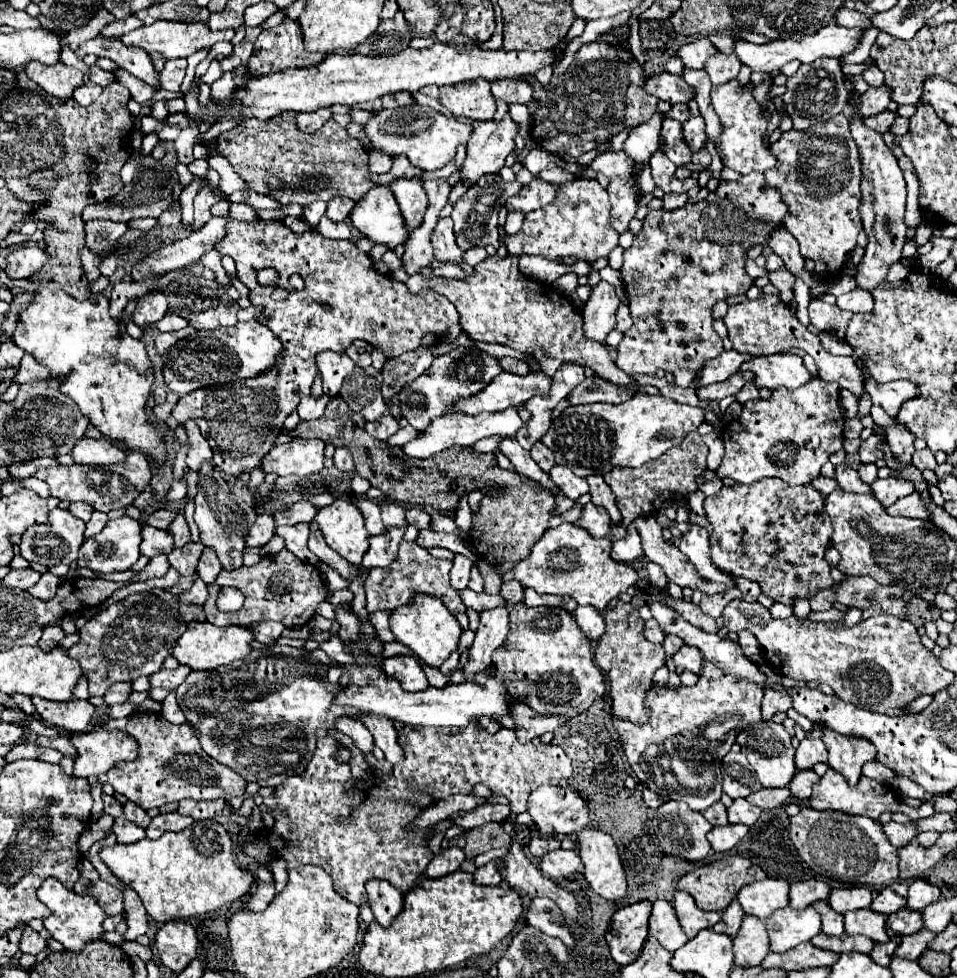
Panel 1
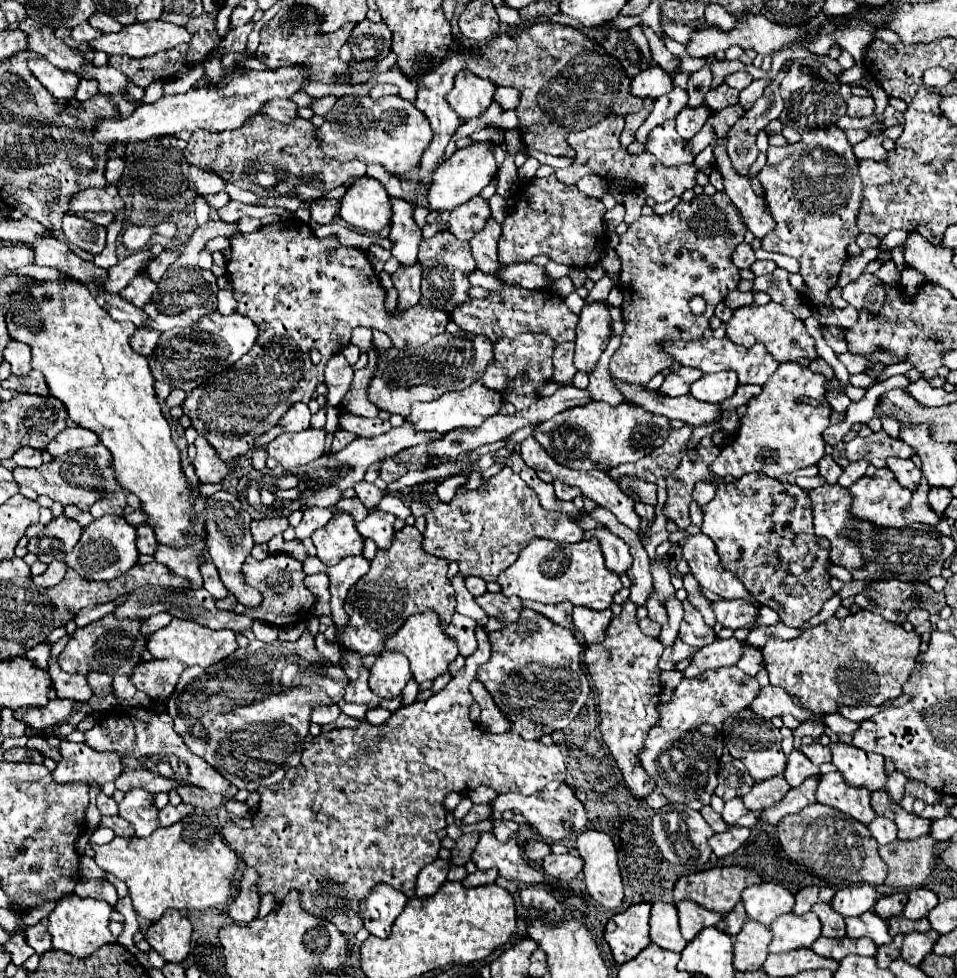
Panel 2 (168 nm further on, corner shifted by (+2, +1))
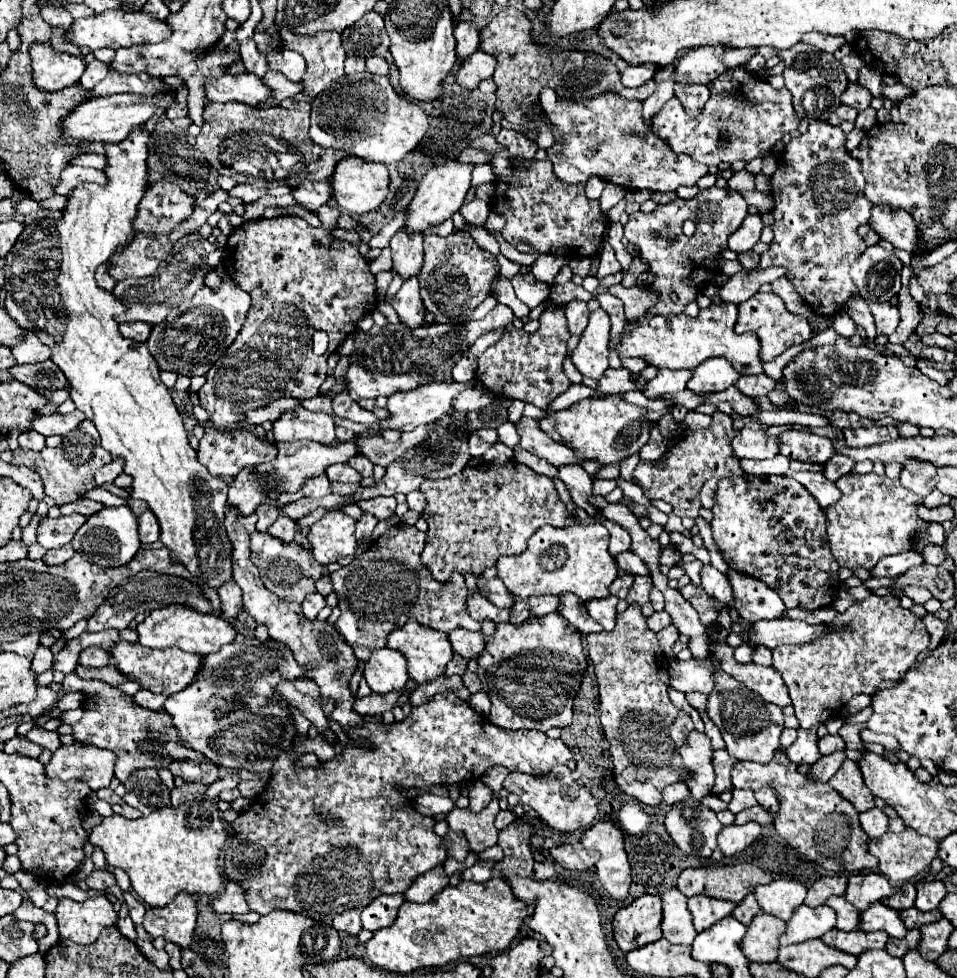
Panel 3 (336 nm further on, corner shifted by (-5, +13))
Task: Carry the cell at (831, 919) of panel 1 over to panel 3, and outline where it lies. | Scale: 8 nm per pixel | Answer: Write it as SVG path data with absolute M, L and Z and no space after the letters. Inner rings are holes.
M833 896L827 900L827 906L831 906L837 912L837 928L839 930L855 930L859 928L859 910L851 906L843 896Z

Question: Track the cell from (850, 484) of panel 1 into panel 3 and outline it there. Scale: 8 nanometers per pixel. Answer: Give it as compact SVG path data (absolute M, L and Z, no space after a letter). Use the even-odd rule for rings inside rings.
M785 430L779 434L779 454L799 460L825 464L835 454L833 444L825 436L817 436L805 430Z

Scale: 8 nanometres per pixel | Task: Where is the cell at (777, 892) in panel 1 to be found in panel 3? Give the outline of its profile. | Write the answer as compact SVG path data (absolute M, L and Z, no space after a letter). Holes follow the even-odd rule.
M779 878L779 880L773 880L771 884L755 888L755 898L761 910L785 922L791 918L793 910L803 904L805 894L807 894L807 888L801 882L793 882L785 878Z

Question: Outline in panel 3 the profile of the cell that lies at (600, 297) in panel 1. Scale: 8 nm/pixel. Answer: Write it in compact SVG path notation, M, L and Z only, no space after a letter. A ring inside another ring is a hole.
M595 310L589 316L589 324L583 330L583 336L577 348L571 352L571 362L575 368L593 380L599 380L609 368L609 330L611 322L605 310Z

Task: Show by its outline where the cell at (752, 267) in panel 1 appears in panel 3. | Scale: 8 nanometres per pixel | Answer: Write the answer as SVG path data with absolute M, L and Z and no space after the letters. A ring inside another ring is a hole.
M749 214L743 220L743 224L739 226L739 230L729 236L729 250L733 250L733 252L747 252L747 250L751 250L759 242L761 230L763 230L761 214Z

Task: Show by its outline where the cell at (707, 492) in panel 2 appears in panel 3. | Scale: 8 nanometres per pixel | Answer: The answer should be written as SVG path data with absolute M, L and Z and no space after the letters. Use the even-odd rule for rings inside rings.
M711 478L711 480L703 486L703 490L701 490L701 502L703 502L703 508L707 508L707 510L711 510L711 508L715 506L715 490L717 490L717 482L719 482L719 480Z

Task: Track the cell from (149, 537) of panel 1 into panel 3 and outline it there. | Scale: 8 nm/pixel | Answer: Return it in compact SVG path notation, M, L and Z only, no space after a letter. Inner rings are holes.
M143 512L139 516L139 538L143 544L153 544L159 540L159 524L153 512Z

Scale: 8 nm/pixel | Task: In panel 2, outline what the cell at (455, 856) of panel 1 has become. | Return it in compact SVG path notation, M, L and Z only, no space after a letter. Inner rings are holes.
M436 858L432 864L424 866L418 874L418 884L416 884L416 896L432 896L444 882L450 870L450 862Z

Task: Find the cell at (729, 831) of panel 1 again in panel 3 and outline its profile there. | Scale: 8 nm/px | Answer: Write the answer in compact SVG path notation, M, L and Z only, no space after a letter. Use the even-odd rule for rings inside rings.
M747 822L743 826L723 826L719 834L719 848L725 856L735 856L753 844L761 834L761 826L755 822Z

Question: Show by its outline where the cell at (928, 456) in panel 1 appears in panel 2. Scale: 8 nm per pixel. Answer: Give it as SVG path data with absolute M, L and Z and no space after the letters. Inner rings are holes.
M878 430L870 434L868 438L856 436L846 444L846 456L850 460L872 460L872 458L888 458L888 456L900 456L900 458L912 458L916 450L908 446L906 442L898 438L890 438L884 430Z

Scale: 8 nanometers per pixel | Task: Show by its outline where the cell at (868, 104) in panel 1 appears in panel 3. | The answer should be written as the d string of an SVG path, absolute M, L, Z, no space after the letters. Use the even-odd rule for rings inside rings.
M849 84L843 92L843 98L841 98L841 104L845 106L851 106L855 110L865 110L869 108L869 102L871 102L871 92L861 86L861 84Z

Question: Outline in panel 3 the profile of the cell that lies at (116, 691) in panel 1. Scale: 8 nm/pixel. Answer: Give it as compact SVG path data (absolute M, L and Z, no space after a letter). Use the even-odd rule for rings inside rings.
M85 648L79 654L79 664L81 666L91 666L91 668L101 668L109 664L109 654L103 648Z

